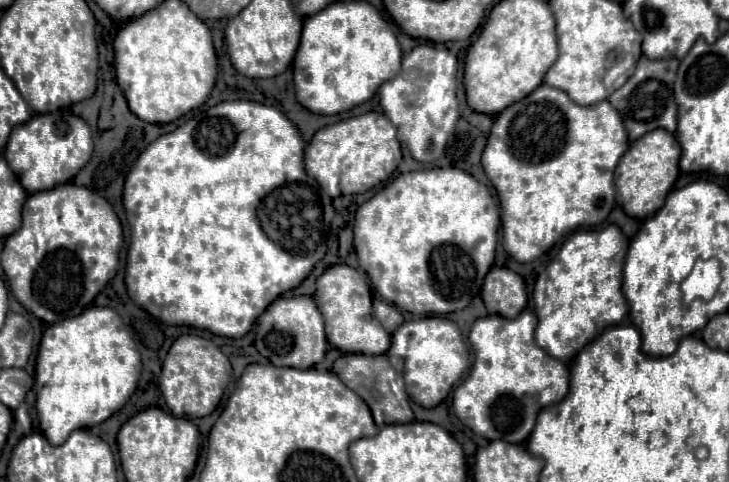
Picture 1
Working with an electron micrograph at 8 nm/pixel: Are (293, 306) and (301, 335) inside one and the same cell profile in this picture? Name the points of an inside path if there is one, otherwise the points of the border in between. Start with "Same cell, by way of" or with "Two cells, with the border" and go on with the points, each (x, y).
Same cell, by way of (296, 329)

